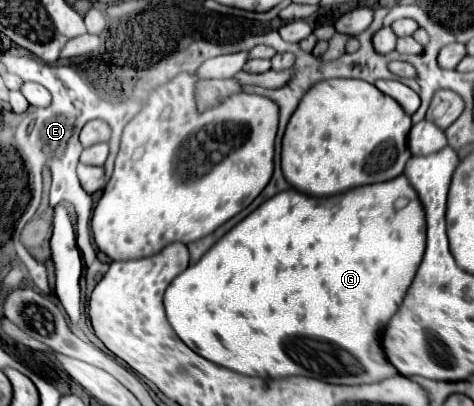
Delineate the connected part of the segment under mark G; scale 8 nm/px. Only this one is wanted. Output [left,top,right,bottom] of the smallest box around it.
[164,174,424,384]

